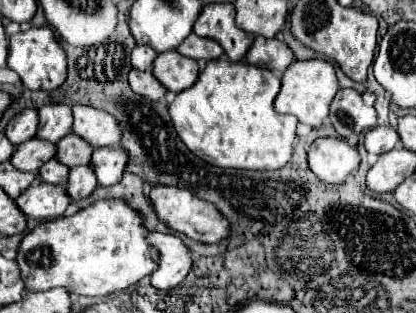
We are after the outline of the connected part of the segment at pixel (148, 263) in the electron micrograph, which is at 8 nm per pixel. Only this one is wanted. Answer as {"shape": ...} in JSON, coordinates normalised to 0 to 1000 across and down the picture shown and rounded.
{"shape":[[[233,639],[166,696],[99,709],[55,760],[41,805],[41,843],[50,856],[50,882],[60,888],[65,927],[123,927],[147,914],[195,946],[257,946],[329,907],[349,882],[363,882],[368,863],[377,863],[377,799],[349,773],[353,741],[334,741],[344,716],[349,690],[315,665],[300,639]]]}

